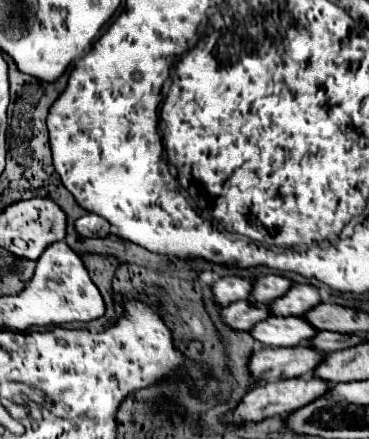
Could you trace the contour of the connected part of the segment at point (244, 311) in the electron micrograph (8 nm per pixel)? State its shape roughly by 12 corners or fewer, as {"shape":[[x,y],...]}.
{"shape":[[234,301],[220,319],[234,331],[248,331],[268,317],[266,305]]}

